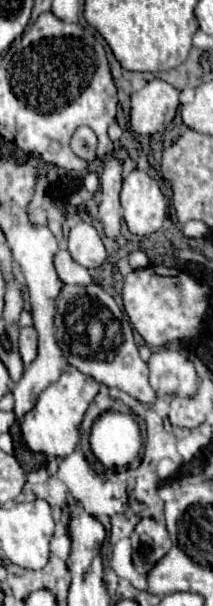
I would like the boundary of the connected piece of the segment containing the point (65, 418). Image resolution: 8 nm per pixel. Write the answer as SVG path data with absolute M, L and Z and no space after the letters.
M70 364L62 372L60 380L48 386L40 396L36 406L24 414L20 422L22 438L28 444L32 452L40 452L46 456L68 456L78 448L80 440L80 424L84 418L84 412L88 410L92 398L98 394L100 384L92 380L92 376L82 374L78 368L72 368Z

